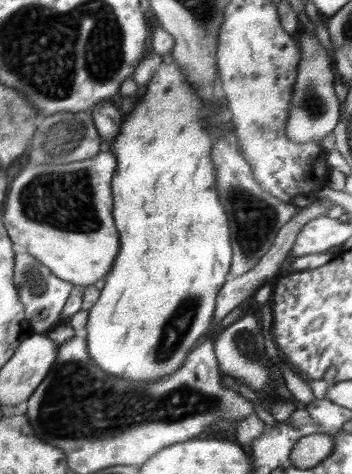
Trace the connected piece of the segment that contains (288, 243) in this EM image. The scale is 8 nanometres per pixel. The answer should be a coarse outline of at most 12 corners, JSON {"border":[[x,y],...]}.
{"border":[[331,201],[300,208],[253,269],[227,279],[211,323],[223,320],[279,270],[299,229],[327,216]]}

